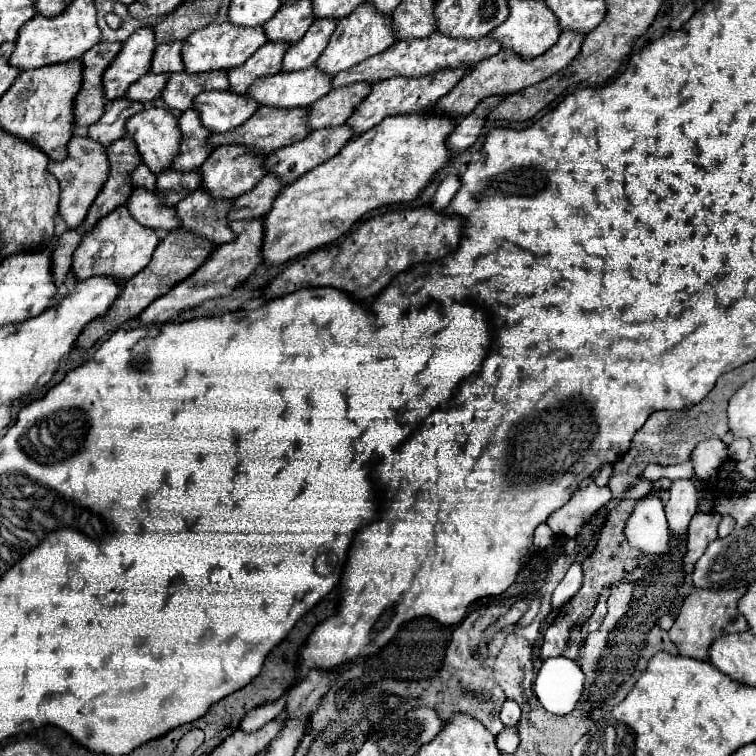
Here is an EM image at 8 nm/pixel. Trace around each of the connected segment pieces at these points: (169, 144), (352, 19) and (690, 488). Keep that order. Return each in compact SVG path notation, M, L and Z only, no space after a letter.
M149 108L135 116L131 116L125 124L127 136L133 138L137 144L137 150L143 158L143 162L151 168L153 174L159 174L163 168L167 168L167 162L171 162L171 154L175 154L175 146L179 146L179 128L177 118L167 108Z
M361 4L347 18L339 20L335 32L331 34L331 40L329 40L327 48L317 58L315 68L321 70L327 76L335 76L337 72L349 70L349 68L357 66L359 62L387 50L393 42L395 42L395 38L391 38L391 18L383 16L383 14L377 14L369 4Z
M681 478L673 480L669 488L669 502L665 504L665 514L669 522L669 530L683 538L689 526L689 520L693 518L697 510L697 500L699 500L699 490L691 478Z

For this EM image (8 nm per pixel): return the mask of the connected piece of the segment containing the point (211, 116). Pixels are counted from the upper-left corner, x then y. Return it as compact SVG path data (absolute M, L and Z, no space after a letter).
M211 90L211 92L201 92L193 100L193 110L199 114L203 126L209 132L229 132L231 128L237 128L243 124L259 106L255 102L247 102L241 94L233 92L221 92L221 90Z

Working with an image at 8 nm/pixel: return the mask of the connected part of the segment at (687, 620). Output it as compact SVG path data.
M739 586L739 588L723 588L723 590L711 590L711 588L695 588L685 600L683 606L675 618L675 624L669 630L671 640L679 646L679 654L683 656L691 656L691 658L699 658L699 660L707 660L707 650L709 644L725 634L725 632L737 632L737 630L747 630L747 622L745 616L737 610L737 602L741 600L741 596L747 592L747 586Z

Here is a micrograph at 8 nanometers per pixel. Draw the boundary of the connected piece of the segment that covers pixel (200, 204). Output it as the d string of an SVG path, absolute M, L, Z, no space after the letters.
M199 188L187 198L183 198L175 206L175 212L181 230L189 230L191 234L211 240L215 246L221 246L231 242L231 238L235 238L225 220L229 208L231 202L213 200L207 190Z

